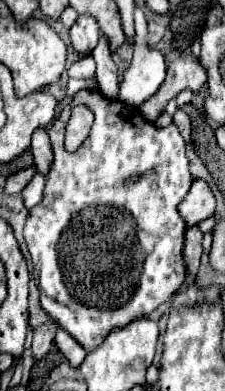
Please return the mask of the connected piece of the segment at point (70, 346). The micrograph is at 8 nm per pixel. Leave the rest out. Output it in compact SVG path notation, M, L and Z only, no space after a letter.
M57 328L57 348L63 352L63 356L71 362L71 366L81 364L81 360L85 358L85 350L81 348L81 344L77 344L77 340L73 336L69 336L69 332L65 332L63 328Z

